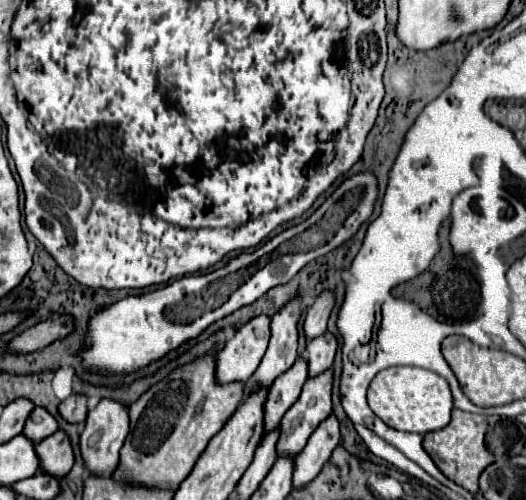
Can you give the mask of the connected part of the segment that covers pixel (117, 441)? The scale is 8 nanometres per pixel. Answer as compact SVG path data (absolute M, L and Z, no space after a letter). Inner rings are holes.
M101 399L97 403L97 407L93 411L89 411L85 429L81 433L81 455L85 459L85 465L87 465L89 473L93 473L93 475L111 475L111 471L115 471L115 467L119 465L119 451L125 443L127 431L129 431L129 409L121 401ZM97 431L101 431L101 437L97 439L95 445L91 445L89 439Z

